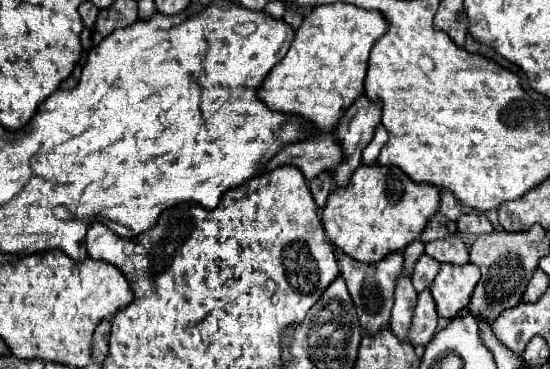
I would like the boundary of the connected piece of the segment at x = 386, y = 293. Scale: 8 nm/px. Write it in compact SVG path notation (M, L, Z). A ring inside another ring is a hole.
M339 252L337 262L339 262L341 278L345 280L347 290L357 308L361 328L367 334L377 334L379 330L389 328L389 318L391 318L391 308L393 308L393 290L403 272L403 254L395 252L377 264L363 264L363 262L357 262L349 256L345 256L343 252Z

